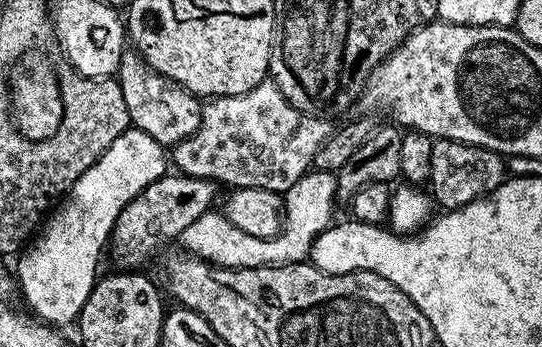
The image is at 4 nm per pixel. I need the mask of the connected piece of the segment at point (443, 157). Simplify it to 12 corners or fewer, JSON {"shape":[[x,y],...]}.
{"shape":[[433,139],[430,195],[441,209],[488,196],[506,179],[498,152]]}

